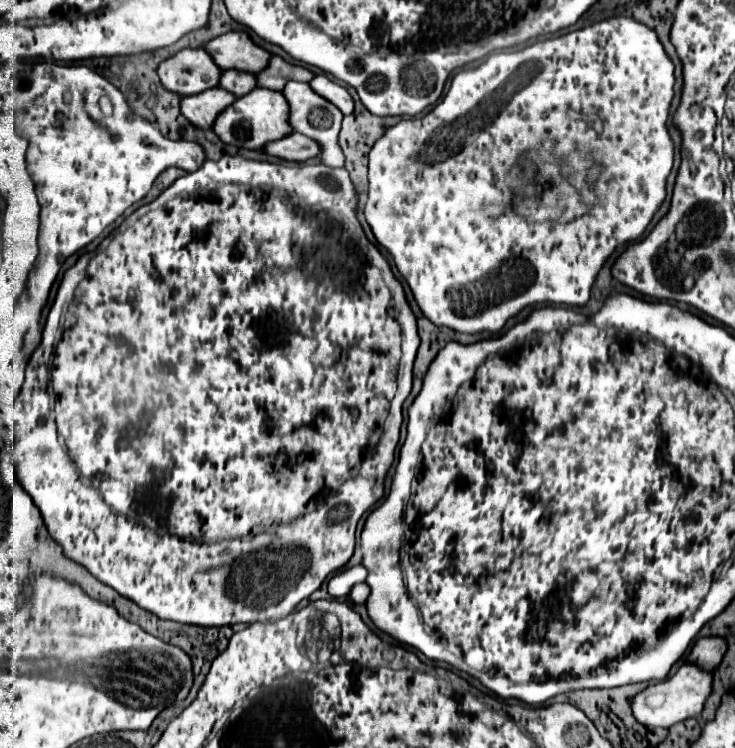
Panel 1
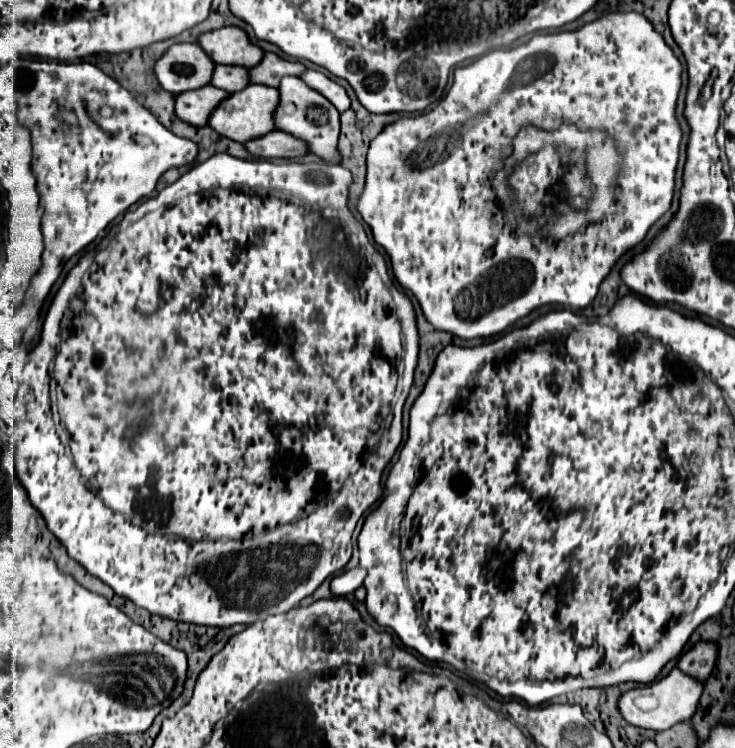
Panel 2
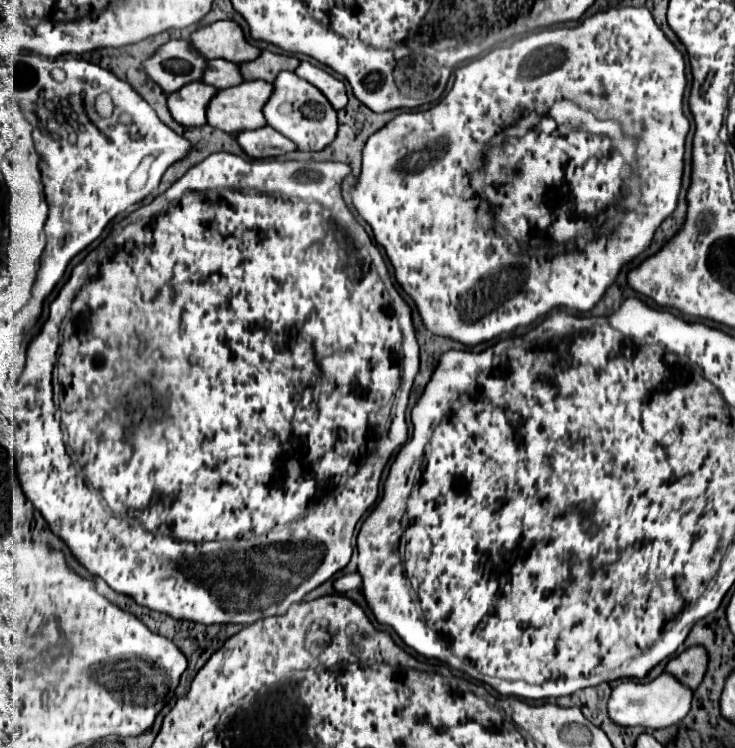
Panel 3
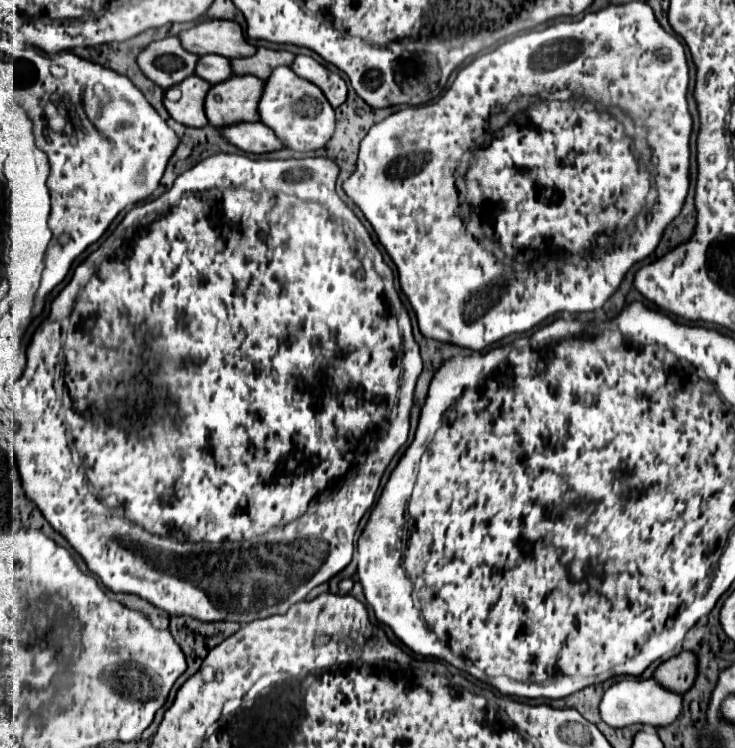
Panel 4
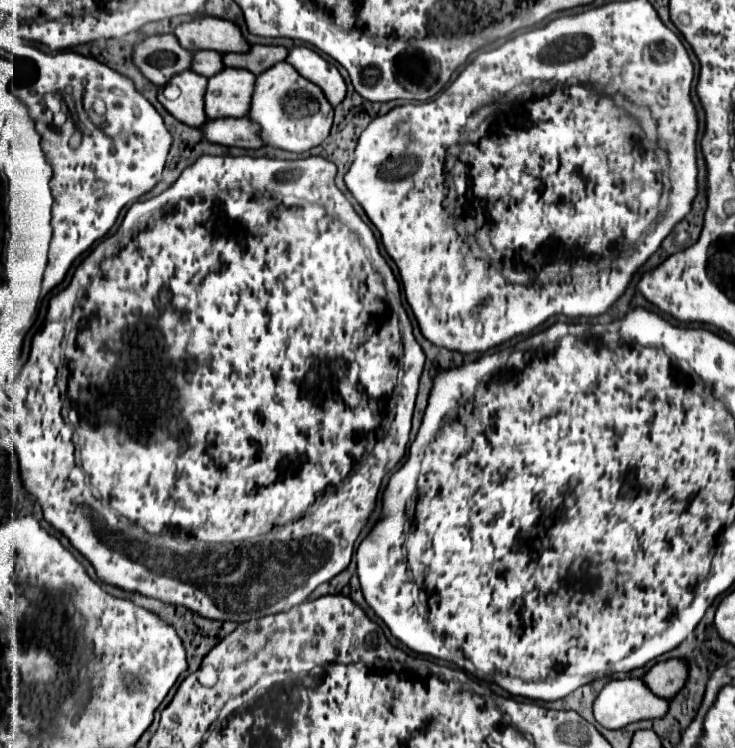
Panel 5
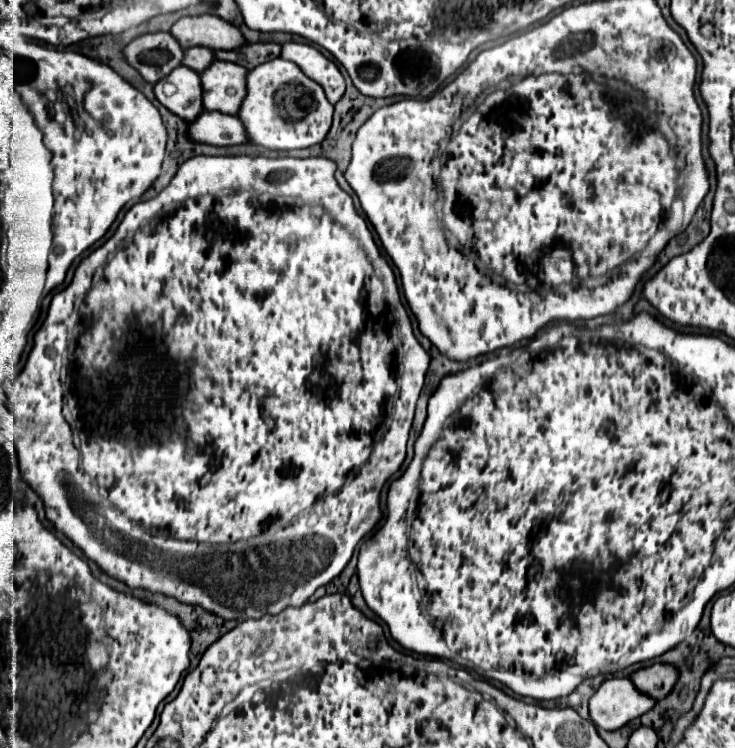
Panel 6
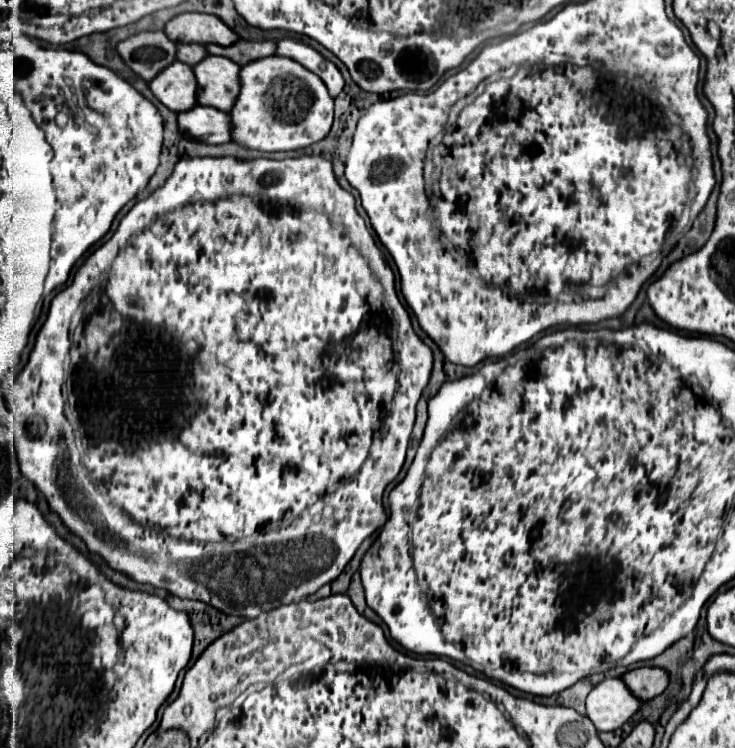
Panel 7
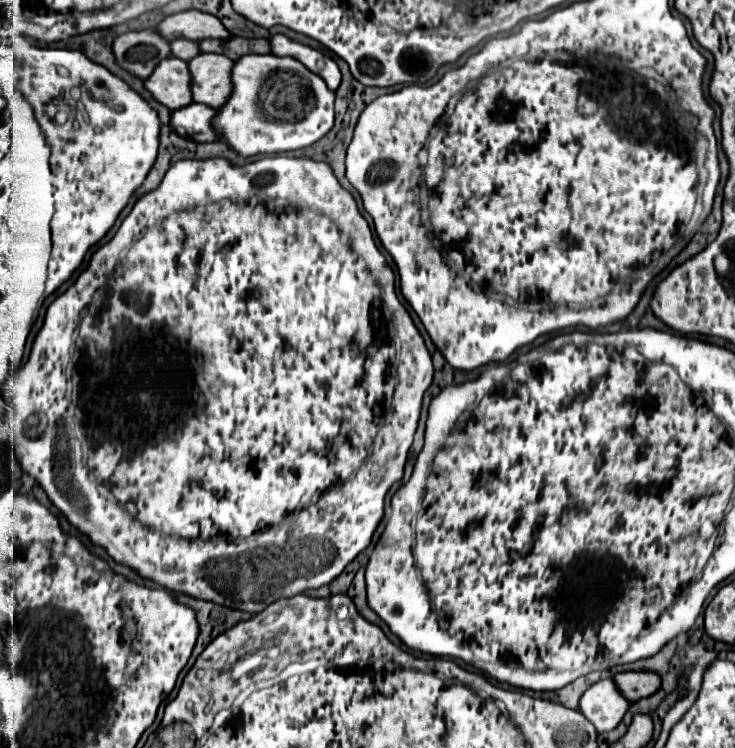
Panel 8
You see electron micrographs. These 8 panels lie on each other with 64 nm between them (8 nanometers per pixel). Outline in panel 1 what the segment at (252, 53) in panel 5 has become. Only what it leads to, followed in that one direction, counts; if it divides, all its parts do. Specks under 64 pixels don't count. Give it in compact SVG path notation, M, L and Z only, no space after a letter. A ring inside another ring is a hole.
M272 56L268 66L256 74L256 84L270 88L270 90L282 90L288 80L312 80L312 72L300 64L290 64L282 60L280 56Z

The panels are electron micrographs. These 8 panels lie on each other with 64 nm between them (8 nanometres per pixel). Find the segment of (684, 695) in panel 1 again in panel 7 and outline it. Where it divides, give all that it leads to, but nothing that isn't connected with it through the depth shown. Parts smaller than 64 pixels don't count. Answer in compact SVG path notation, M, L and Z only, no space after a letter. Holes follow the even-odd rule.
M606 678L592 688L586 698L586 716L594 722L598 732L618 730L636 710L640 702L620 678Z

